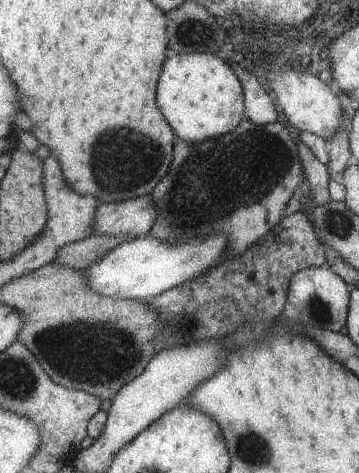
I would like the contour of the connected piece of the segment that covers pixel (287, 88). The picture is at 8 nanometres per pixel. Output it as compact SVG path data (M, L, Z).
M286 70L286 72L278 72L278 74L270 72L268 84L264 84L264 86L274 102L277 102L282 108L289 125L328 141L335 134L335 130L340 127L342 110L340 110L338 98L326 88L326 84L322 80L316 80L316 77L304 74L304 72L294 72L294 70Z

